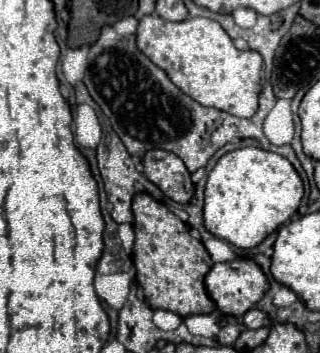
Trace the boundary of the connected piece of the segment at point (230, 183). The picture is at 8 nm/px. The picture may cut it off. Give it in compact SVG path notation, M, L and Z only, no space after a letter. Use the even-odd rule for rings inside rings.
M239 148L219 158L205 186L205 228L237 248L255 248L299 208L303 182L291 162L261 148Z

